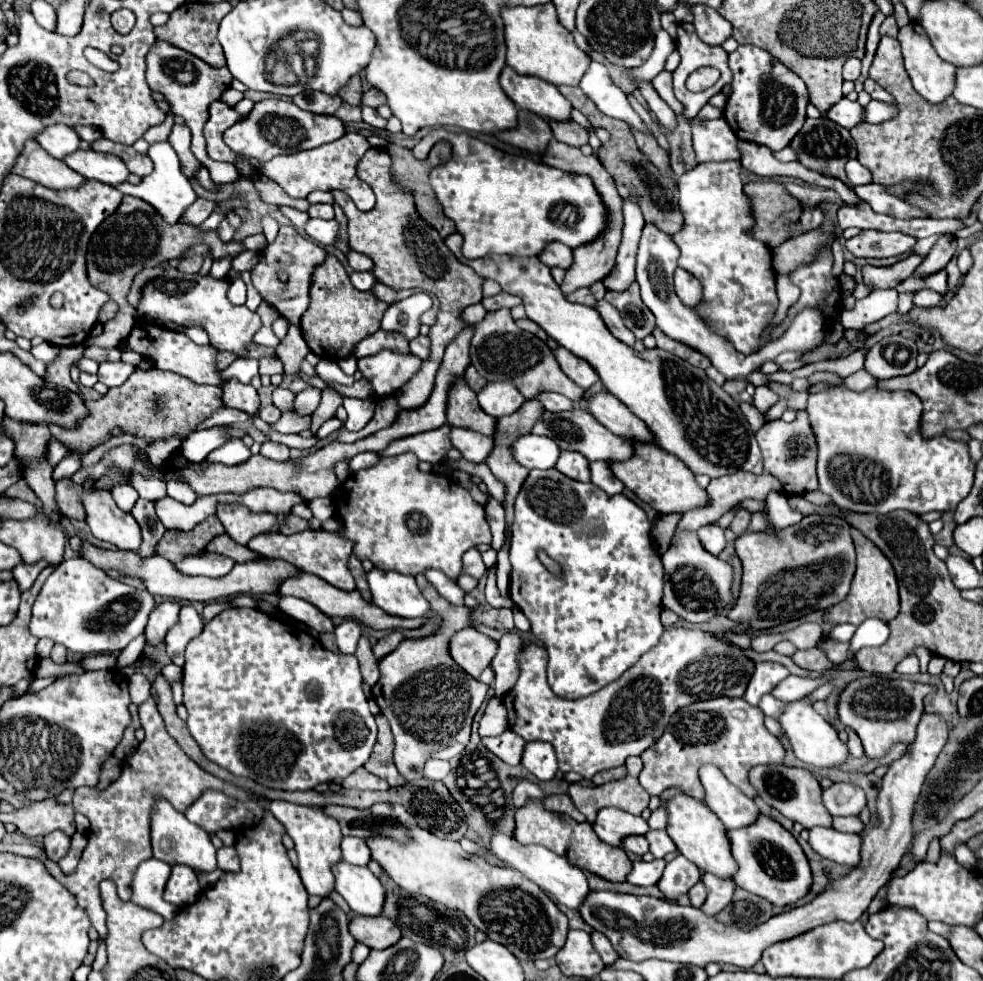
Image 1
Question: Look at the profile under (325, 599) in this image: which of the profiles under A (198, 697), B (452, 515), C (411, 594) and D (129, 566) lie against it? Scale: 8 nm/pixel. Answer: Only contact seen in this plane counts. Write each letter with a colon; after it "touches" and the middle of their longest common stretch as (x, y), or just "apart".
A: apart
B: apart
C: touches (396, 615)
D: touches (284, 578)

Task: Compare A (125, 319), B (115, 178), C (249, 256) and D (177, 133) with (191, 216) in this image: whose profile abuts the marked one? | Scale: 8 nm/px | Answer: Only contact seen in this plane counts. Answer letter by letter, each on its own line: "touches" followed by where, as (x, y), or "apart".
A: touches (188, 223)
B: apart
C: apart
D: apart

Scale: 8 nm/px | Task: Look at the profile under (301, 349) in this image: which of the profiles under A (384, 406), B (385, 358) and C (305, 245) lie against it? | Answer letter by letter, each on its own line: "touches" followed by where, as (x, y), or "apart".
A: apart
B: apart
C: touches (292, 322)

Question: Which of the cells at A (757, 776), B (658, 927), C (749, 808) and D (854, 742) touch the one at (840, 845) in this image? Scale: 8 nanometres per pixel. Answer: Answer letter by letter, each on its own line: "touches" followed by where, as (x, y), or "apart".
A: touches (821, 825)
B: touches (861, 853)
C: apart
D: apart

